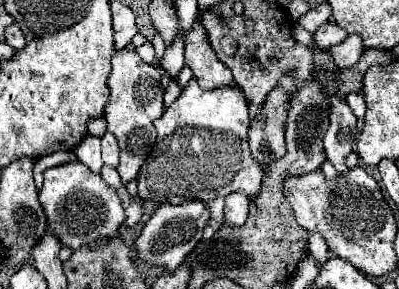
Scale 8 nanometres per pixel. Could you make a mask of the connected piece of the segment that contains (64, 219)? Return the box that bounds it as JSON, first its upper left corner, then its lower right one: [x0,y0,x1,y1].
[39,162,125,250]

